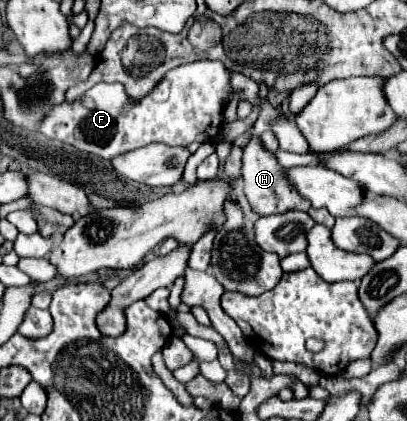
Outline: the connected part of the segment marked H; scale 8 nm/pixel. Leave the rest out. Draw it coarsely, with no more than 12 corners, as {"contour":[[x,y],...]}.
{"contour":[[250,137],[244,195],[258,215],[312,207],[286,179],[276,153]]}

